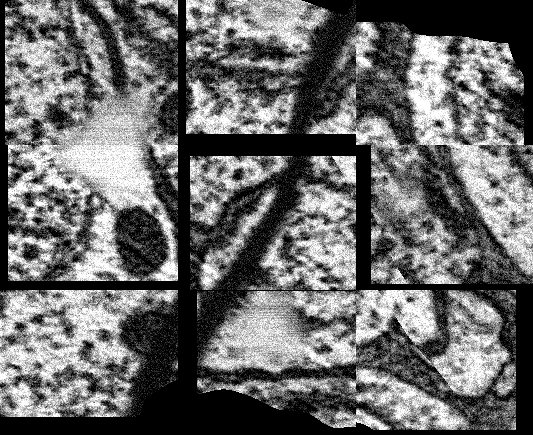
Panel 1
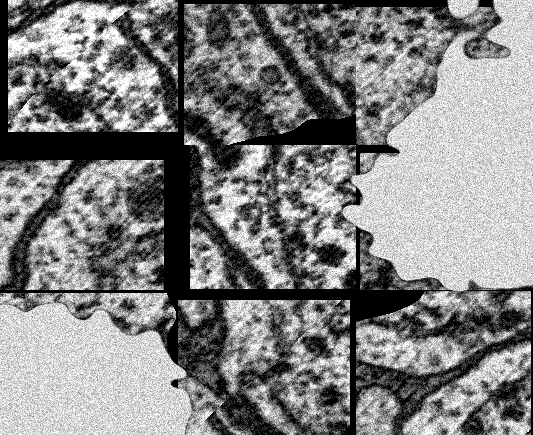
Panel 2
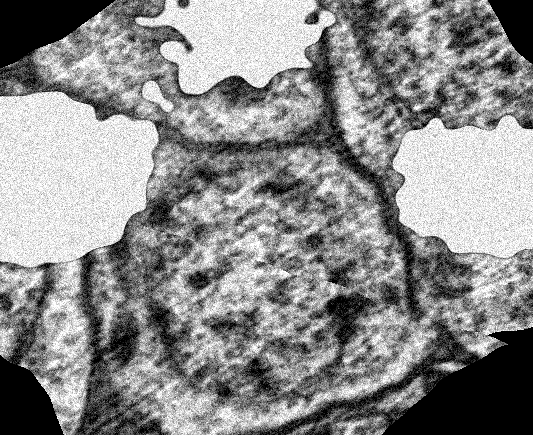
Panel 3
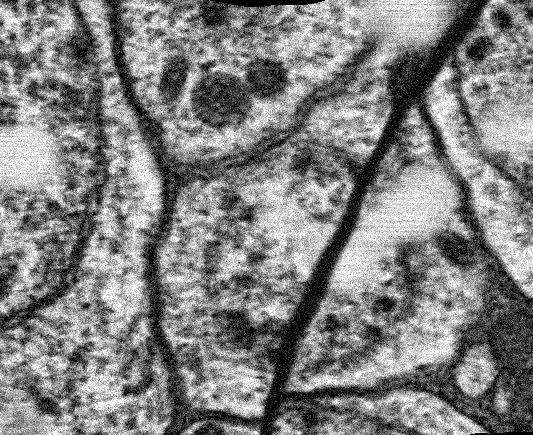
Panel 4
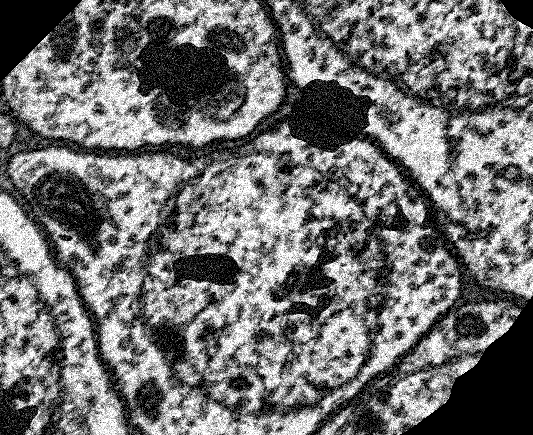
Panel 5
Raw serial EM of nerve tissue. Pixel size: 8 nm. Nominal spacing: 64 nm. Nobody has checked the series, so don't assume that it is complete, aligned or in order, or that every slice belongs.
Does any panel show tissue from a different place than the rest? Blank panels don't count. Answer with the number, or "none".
none

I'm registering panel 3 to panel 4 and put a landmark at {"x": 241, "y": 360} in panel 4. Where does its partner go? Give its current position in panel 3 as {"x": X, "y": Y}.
{"x": 377, "y": 325}

